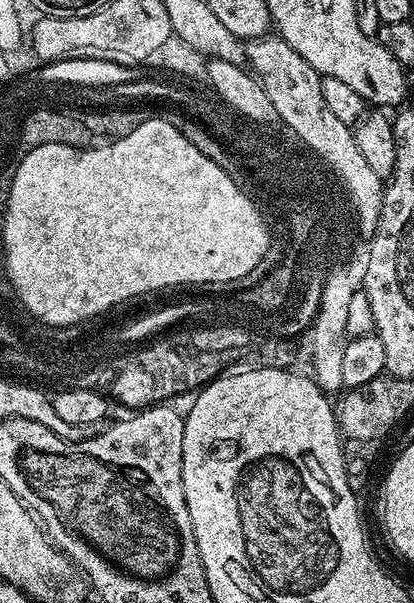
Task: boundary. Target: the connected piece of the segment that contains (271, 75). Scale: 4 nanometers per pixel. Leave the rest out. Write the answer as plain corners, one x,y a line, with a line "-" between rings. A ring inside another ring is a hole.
277,35
255,37
245,46
246,61
262,86
266,89
268,99
272,99
275,118
283,121
312,152
338,176
337,184
344,190
349,204
352,206
353,220
359,233
372,235
380,223
382,204
384,203
384,179
368,167
364,155
360,155
360,147
356,147
356,139
351,126
340,123
336,115
332,115
328,103
324,103
322,90
322,74
308,63
288,43

